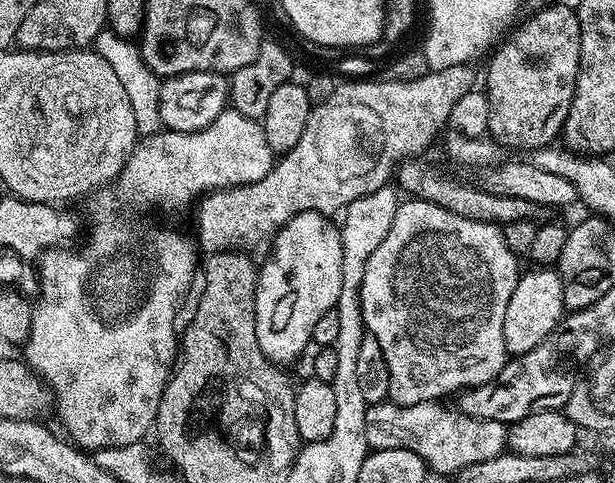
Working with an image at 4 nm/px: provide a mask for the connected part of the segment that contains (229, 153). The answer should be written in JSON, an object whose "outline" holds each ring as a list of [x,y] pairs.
{"outline":[[[225,109],[214,117],[210,125],[206,125],[197,131],[170,131],[161,129],[155,135],[145,135],[132,148],[132,154],[124,162],[124,168],[120,171],[120,176],[115,179],[111,186],[101,187],[99,191],[91,196],[92,202],[92,236],[88,239],[88,244],[81,251],[66,251],[65,246],[53,247],[51,251],[45,251],[38,260],[39,272],[39,294],[35,296],[32,308],[32,320],[28,339],[22,344],[22,359],[34,370],[37,375],[44,380],[52,392],[55,403],[55,414],[60,414],[60,423],[68,430],[67,436],[75,443],[75,446],[85,449],[87,452],[95,453],[98,449],[106,447],[117,447],[118,445],[130,445],[141,442],[144,434],[153,430],[160,397],[164,392],[164,386],[168,383],[168,376],[172,373],[175,359],[178,354],[178,327],[176,331],[176,310],[180,307],[180,302],[184,299],[184,294],[192,287],[192,278],[198,275],[198,259],[196,263],[196,251],[198,247],[191,238],[179,235],[176,231],[152,231],[148,239],[124,239],[120,243],[120,238],[124,235],[124,219],[116,215],[120,203],[124,207],[150,207],[158,206],[159,203],[173,203],[180,207],[183,203],[188,203],[192,198],[203,196],[210,191],[221,191],[227,187],[237,187],[246,185],[254,181],[262,181],[270,173],[274,162],[274,153],[270,145],[266,145],[266,135],[263,126],[257,120],[250,117],[242,117],[242,113],[231,109]]]}

